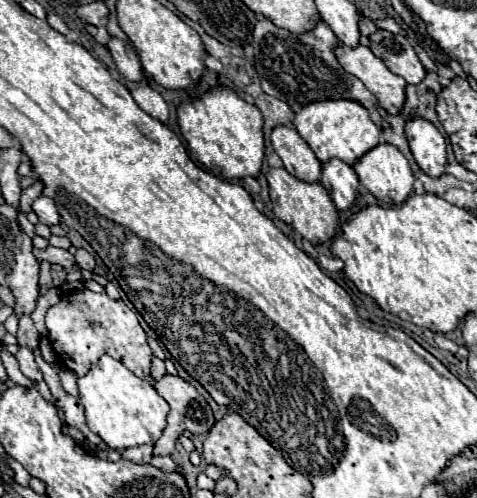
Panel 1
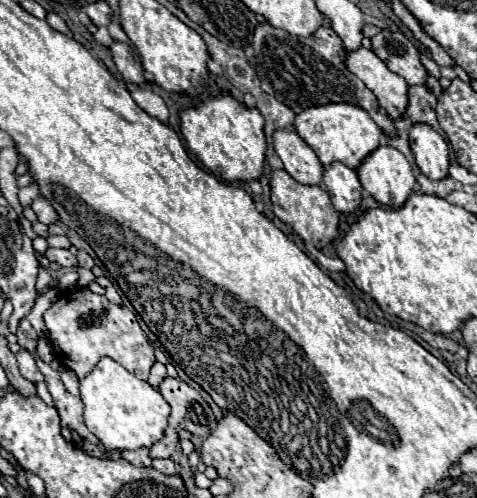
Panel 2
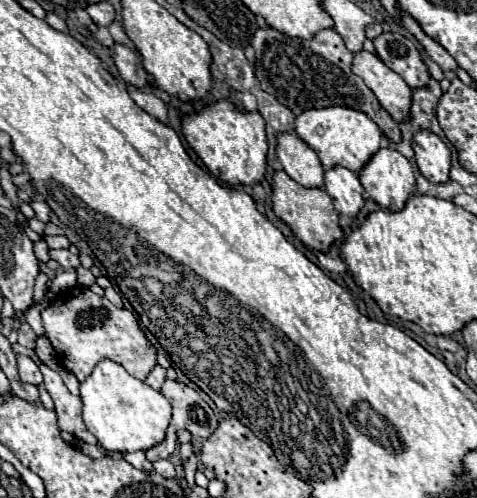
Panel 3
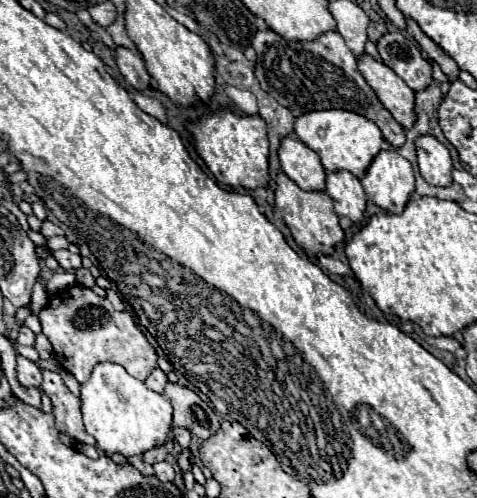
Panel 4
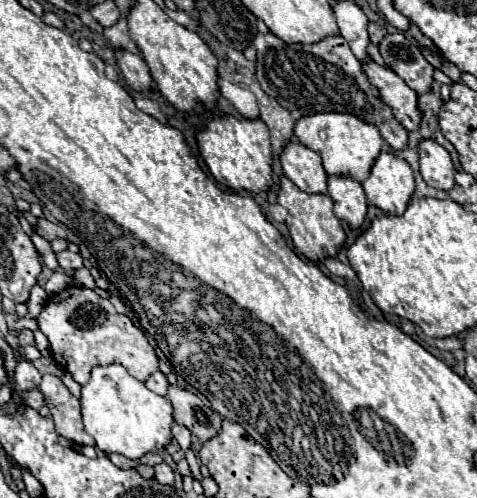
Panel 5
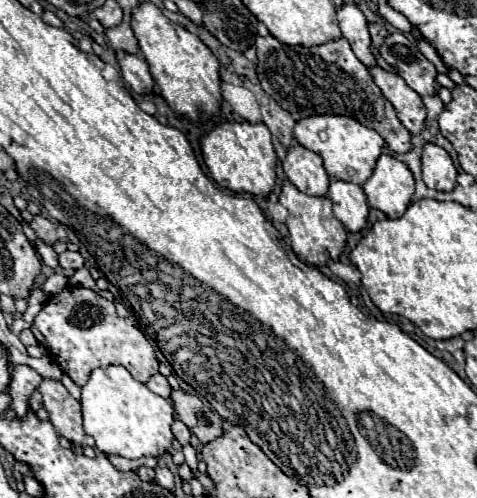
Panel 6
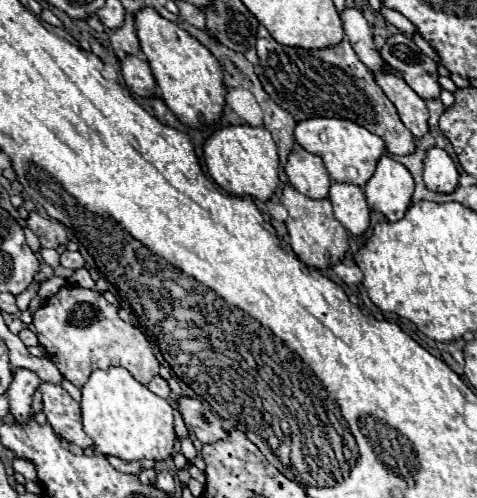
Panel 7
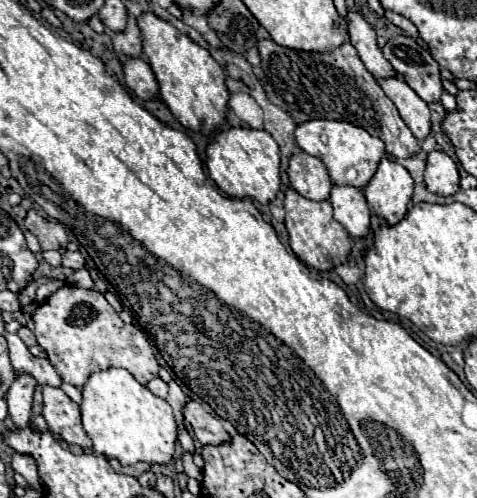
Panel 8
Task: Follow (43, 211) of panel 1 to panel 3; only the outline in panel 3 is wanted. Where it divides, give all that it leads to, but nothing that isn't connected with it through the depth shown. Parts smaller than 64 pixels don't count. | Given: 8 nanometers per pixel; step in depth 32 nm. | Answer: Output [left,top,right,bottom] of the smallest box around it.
[30,200,52,222]

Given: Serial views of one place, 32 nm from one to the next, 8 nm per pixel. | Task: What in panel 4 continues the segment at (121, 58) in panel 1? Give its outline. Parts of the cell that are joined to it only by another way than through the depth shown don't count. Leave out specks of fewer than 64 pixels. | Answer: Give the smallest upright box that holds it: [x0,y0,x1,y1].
[116,48,152,92]

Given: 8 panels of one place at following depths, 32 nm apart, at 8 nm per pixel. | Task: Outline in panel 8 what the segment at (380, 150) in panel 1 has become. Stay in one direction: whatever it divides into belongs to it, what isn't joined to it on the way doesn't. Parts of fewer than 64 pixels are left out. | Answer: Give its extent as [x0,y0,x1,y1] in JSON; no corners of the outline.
[364,158,414,226]

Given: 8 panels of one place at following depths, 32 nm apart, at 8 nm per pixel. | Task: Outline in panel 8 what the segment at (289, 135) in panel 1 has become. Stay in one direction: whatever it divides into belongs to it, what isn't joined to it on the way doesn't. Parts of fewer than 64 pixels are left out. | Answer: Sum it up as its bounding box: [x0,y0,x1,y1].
[288,150,332,202]

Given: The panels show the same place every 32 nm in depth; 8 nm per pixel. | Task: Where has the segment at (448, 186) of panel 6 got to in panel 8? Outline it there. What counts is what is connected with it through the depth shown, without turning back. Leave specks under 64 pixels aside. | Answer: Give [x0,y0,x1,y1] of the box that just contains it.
[424,150,460,196]

